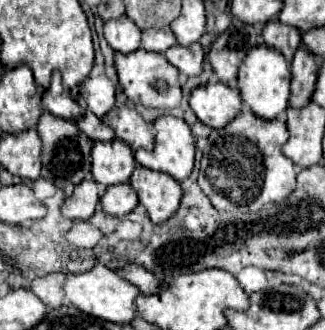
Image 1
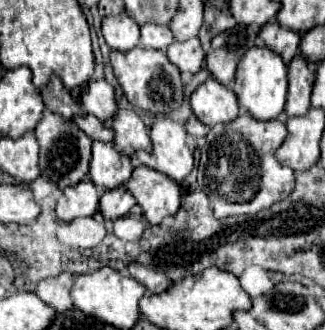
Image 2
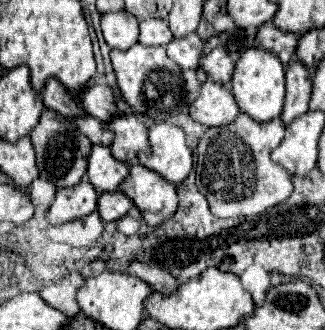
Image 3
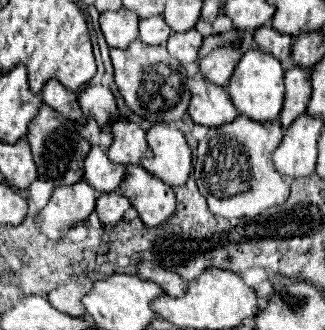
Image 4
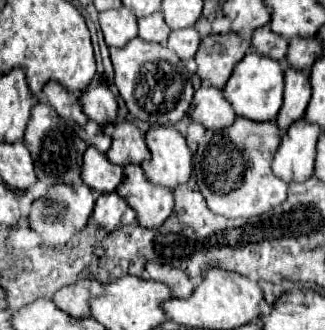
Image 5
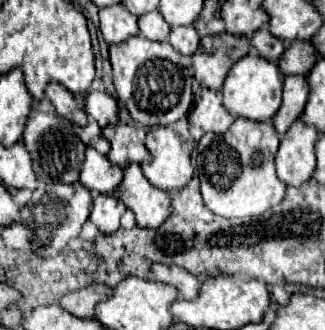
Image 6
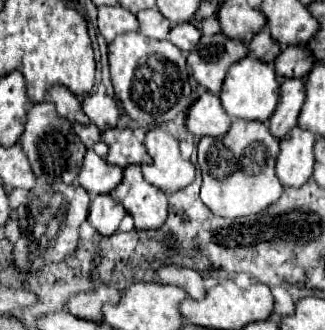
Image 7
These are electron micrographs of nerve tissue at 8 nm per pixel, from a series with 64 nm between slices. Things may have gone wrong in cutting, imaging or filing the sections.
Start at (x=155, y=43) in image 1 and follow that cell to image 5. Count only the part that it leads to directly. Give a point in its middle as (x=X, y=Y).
(x=153, y=29)

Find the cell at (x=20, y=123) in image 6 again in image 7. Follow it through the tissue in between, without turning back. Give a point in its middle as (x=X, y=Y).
(x=2, y=114)

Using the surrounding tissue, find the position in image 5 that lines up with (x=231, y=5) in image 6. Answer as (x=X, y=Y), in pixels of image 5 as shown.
(x=231, y=5)

